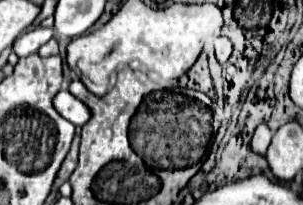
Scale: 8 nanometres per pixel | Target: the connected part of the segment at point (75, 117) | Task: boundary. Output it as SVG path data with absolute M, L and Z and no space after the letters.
M62 89L56 97L54 97L54 107L58 109L58 113L64 117L64 119L68 119L72 125L76 125L76 127L82 127L82 125L86 125L86 121L90 121L90 111L88 111L88 107L80 101L80 99L76 99L70 91L66 91L66 89Z

